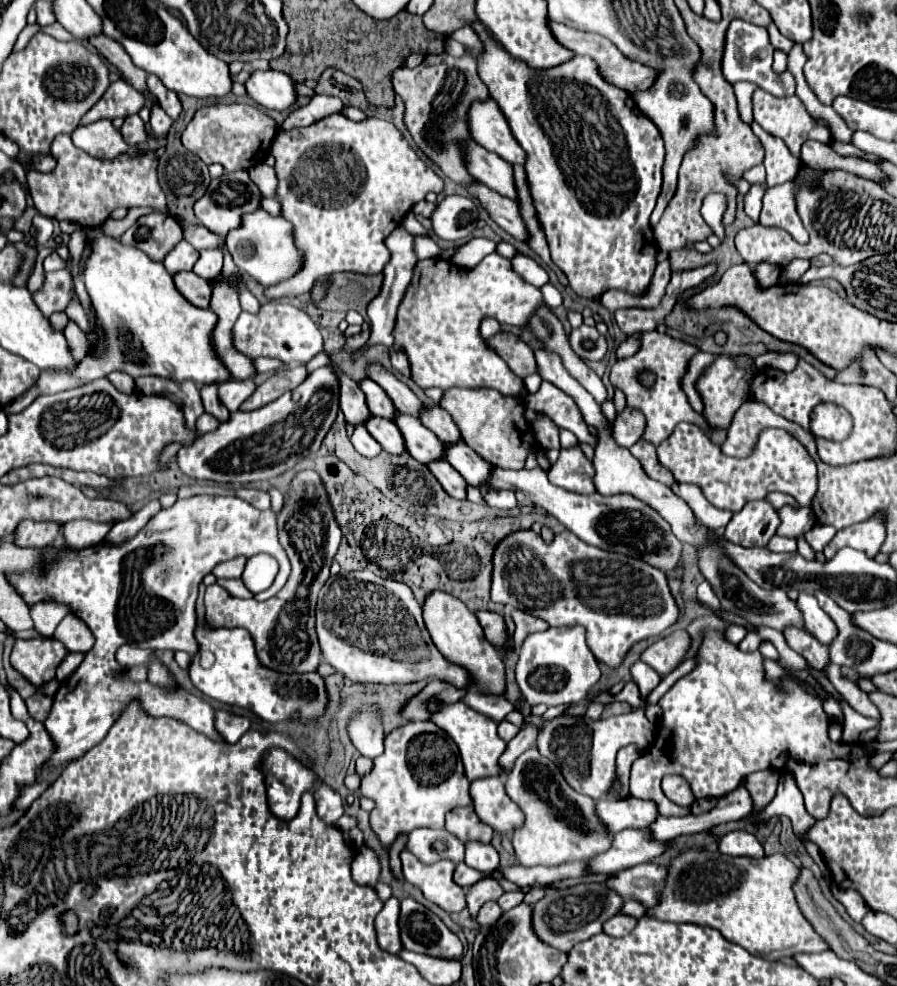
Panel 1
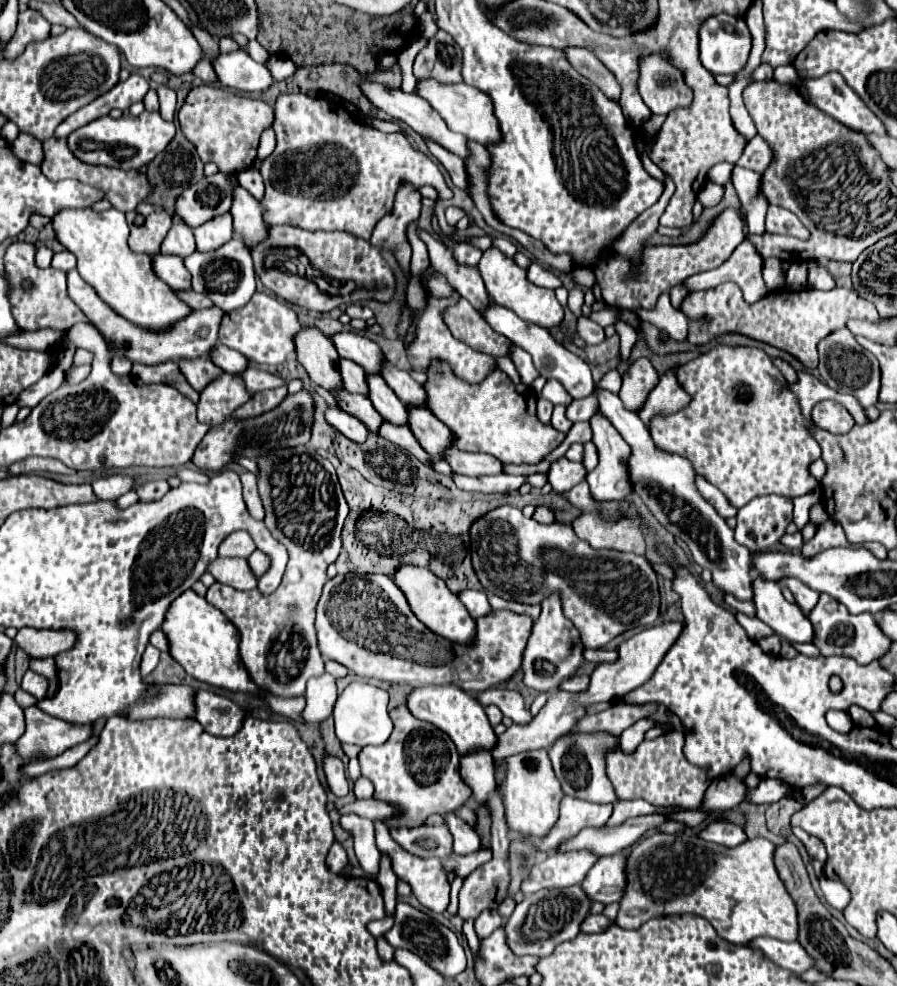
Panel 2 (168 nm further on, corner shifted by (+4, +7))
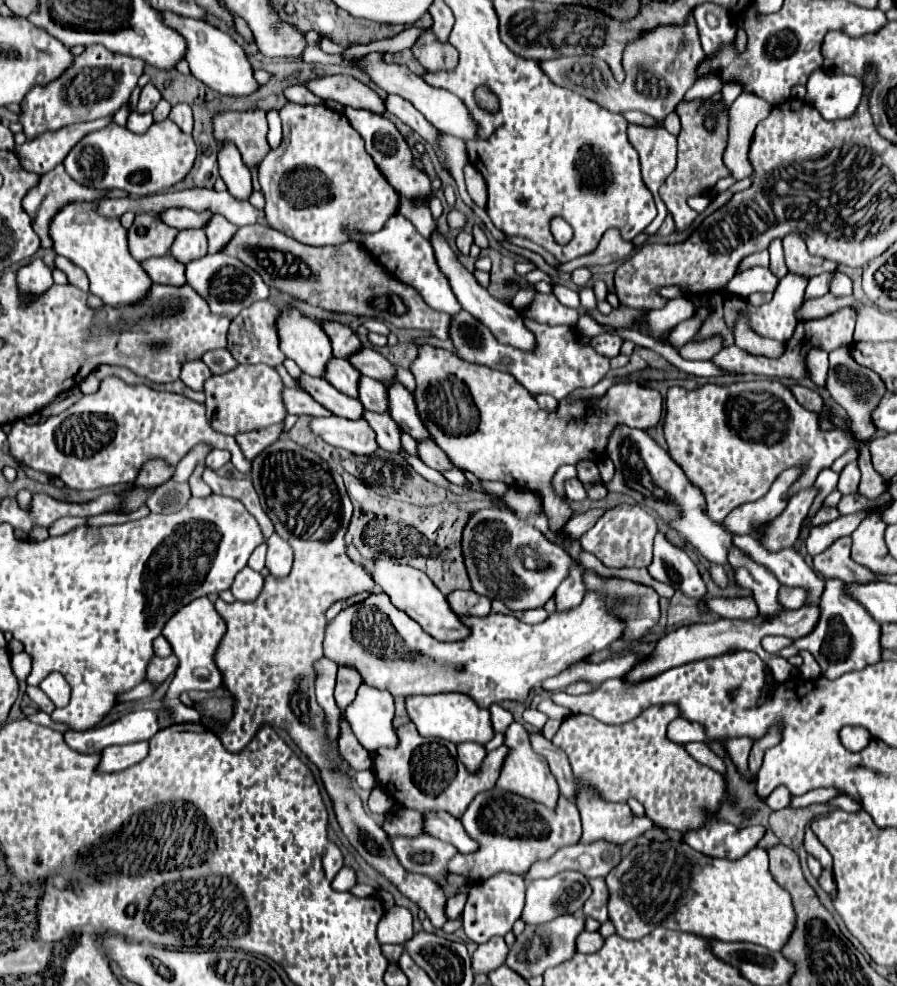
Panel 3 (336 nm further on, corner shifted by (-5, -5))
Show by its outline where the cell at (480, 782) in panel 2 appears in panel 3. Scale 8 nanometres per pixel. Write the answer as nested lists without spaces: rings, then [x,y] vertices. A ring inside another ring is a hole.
[[[472,742],[458,744],[458,758],[462,760],[468,772],[478,772],[482,760],[486,758],[486,748],[480,744],[472,744]]]

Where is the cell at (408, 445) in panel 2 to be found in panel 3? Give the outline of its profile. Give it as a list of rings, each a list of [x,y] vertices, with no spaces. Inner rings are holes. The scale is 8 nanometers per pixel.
[[[364,412],[364,420],[372,426],[376,432],[376,442],[386,452],[402,452],[402,428],[392,422],[390,414],[376,414],[376,412]]]

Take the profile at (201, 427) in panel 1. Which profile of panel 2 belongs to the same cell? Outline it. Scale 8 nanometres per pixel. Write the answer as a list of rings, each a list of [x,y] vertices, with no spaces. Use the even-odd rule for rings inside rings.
[[[223,372],[205,386],[197,402],[197,420],[209,426],[223,424],[239,406],[251,400],[241,374]]]

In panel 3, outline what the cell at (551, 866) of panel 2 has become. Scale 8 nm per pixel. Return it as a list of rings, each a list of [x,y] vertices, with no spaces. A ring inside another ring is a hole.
[[[568,870],[546,880],[532,880],[526,886],[522,920],[526,924],[544,924],[560,914],[576,914],[590,894],[590,882],[580,872]]]

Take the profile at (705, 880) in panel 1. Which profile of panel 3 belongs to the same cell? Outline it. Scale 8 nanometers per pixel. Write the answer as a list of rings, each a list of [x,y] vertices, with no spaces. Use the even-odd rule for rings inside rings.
[[[680,840],[650,842],[632,848],[630,854],[606,876],[606,884],[610,890],[610,920],[614,920],[616,934],[626,940],[640,940],[660,924],[670,930],[694,932],[722,942],[752,942],[768,950],[782,950],[792,928],[796,930],[796,912],[790,894],[772,878],[764,848],[752,848],[752,852],[740,860],[722,860],[704,856]]]

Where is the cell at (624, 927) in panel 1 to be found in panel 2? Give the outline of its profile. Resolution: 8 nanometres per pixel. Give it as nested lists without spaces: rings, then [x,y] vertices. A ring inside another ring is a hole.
[[[589,914],[583,922],[581,922],[581,932],[593,934],[593,932],[603,932],[607,930],[607,926],[611,926],[613,922],[607,920],[603,914]]]

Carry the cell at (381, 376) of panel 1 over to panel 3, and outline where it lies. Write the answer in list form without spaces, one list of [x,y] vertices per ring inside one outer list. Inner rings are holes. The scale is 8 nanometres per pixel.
[[[322,322],[322,328],[332,342],[332,350],[336,358],[348,360],[348,356],[356,354],[356,350],[362,350],[360,338],[348,326],[342,326],[338,322]]]

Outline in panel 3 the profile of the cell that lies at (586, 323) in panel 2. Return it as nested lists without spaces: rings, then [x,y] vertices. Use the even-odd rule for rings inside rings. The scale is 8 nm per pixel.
[[[598,334],[598,336],[594,336],[594,338],[590,340],[590,346],[592,346],[598,354],[602,354],[602,356],[606,356],[606,358],[614,358],[614,356],[618,356],[618,352],[620,352],[622,338],[620,338],[620,336],[614,336],[614,334]]]

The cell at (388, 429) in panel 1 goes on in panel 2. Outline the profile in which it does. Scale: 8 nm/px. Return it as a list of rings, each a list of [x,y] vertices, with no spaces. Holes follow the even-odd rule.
[[[337,390],[337,392],[333,392],[333,398],[335,398],[335,402],[337,402],[337,406],[341,410],[345,410],[347,414],[359,418],[371,432],[377,432],[379,422],[383,422],[383,418],[371,406],[367,396],[363,396],[363,394],[351,394],[347,390]]]

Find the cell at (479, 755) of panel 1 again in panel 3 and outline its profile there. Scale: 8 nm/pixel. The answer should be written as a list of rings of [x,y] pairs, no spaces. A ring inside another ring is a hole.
[[[432,694],[432,696],[408,696],[406,698],[406,710],[410,714],[410,720],[416,724],[418,732],[422,736],[434,736],[444,738],[454,744],[462,742],[476,742],[486,744],[492,740],[494,730],[490,722],[490,712],[486,708],[480,708],[470,696],[464,694]]]

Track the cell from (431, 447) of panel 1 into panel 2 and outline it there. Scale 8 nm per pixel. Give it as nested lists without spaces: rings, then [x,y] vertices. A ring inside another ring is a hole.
[[[367,374],[367,398],[371,400],[373,408],[387,418],[389,422],[399,422],[399,424],[407,424],[407,408],[403,402],[399,402],[399,398],[395,398],[395,392],[391,392],[391,388],[383,382],[383,378],[379,374]]]

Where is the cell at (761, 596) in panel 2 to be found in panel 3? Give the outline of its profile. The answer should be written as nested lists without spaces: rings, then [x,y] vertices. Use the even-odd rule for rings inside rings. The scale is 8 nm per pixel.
[[[738,548],[730,550],[728,562],[736,570],[736,582],[754,594],[760,614],[782,614],[784,612],[784,606],[780,606],[780,602],[776,602],[780,582],[776,580],[776,576],[770,570],[756,564],[754,560],[750,560]]]

